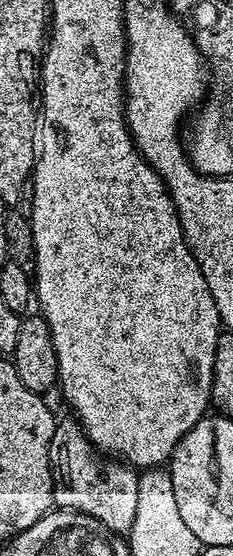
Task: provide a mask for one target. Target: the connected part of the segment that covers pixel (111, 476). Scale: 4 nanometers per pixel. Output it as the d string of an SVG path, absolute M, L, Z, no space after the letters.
M60 417L55 424L53 440L49 444L49 460L53 476L55 506L72 510L101 520L105 528L117 535L130 535L133 520L137 516L137 488L139 474L126 462L101 454L85 436L74 417Z

